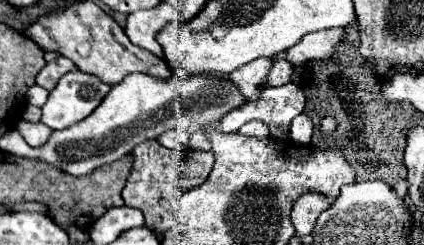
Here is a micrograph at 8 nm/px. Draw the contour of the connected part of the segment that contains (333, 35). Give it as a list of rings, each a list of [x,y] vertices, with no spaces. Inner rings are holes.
[[[329,28],[323,32],[311,32],[301,38],[291,50],[287,50],[287,60],[301,68],[311,60],[329,60],[335,54],[335,48],[345,40],[345,28]]]

